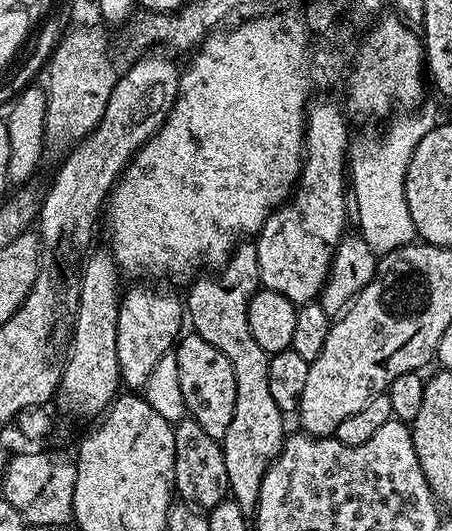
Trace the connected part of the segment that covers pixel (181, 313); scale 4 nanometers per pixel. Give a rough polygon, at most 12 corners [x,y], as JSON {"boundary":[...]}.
{"boundary":[[156,284],[120,299],[121,383],[143,391],[186,306]]}

